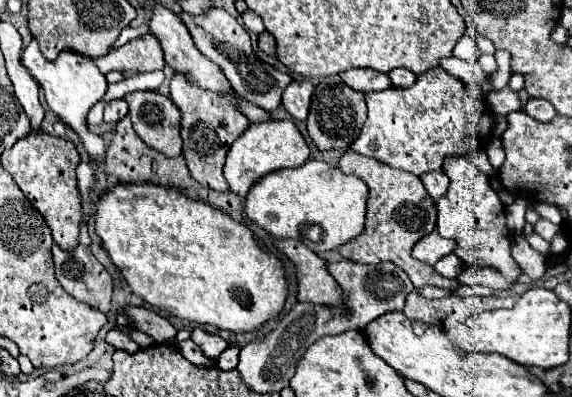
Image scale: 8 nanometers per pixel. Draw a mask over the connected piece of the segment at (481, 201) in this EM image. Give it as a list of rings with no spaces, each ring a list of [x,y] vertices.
[[[465,156],[445,158],[443,172],[449,176],[449,188],[445,196],[435,202],[439,210],[437,232],[457,242],[455,256],[463,260],[466,266],[495,268],[507,280],[515,282],[521,272],[511,258],[511,232],[507,228],[505,208],[497,192],[489,186],[489,176]]]

